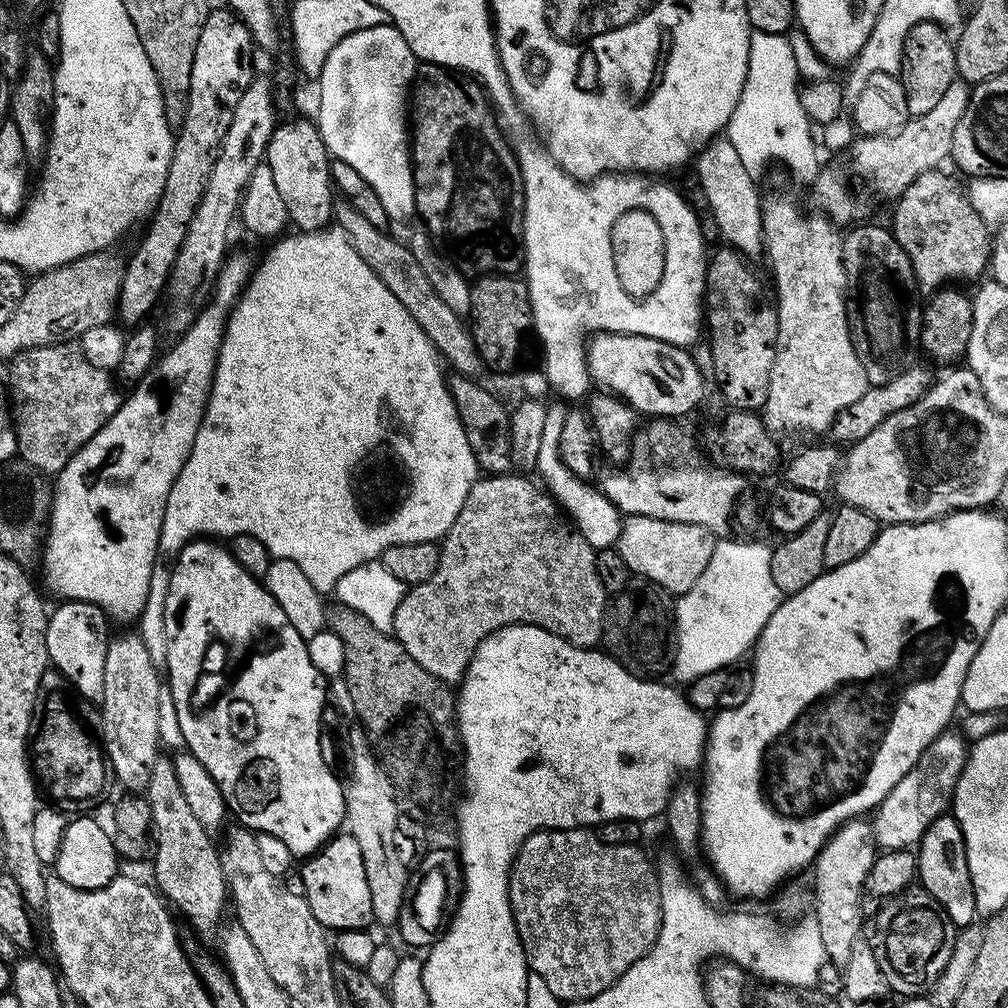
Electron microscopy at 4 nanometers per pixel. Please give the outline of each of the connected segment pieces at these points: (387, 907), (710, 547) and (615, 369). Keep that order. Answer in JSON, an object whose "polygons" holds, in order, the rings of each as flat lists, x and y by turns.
{"polygons":[[[359,724,348,732,350,750,350,782,345,787,344,812,346,830,361,847,365,863,366,880,374,907,373,921,378,925,392,927,399,921,400,912,410,883,408,866,397,856,394,835,397,818,401,815,397,806,396,791,377,762,376,753,369,742,368,734]],[[624,516,620,525,620,536,614,547,626,566,630,566,633,577,649,585,663,588,669,594,690,590,702,570,710,566,710,554,714,554,717,537,702,526,690,526,686,522,662,522,658,518]],[[598,332,587,341,588,375,593,381,601,384,601,389,611,395,620,397,629,404,637,414,647,418,680,418,696,407,701,407,706,396,704,376,696,365,688,348,679,348,676,344,667,344,658,338,635,336,634,334,618,334,617,332]]]}

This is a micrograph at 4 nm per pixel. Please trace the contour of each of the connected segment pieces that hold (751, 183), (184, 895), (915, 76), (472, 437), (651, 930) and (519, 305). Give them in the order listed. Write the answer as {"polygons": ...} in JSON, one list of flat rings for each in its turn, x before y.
{"polygons":[[[717,138,700,149,695,157,698,185,705,192,704,204,721,237,745,257,761,255,764,248,764,231,762,230,762,195,756,189,757,177,738,158,738,150,727,138]],[[161,754,156,757,146,789,152,815,154,860,156,856,154,884,161,897,192,923,194,931,215,933,225,919,224,907,227,909,230,904,220,853,217,845,212,845,213,837,204,829,202,822,194,818,194,813,182,794,178,774,174,774,172,760,166,756]],[[932,20,918,22,906,34,902,62,900,63,899,78,906,90,906,110,909,117,921,116,946,95,946,90,955,82,956,75,956,45,953,37,948,37,949,29,943,24,936,24]],[[453,375,450,380,454,406,466,430,466,442,474,450,477,465,488,474,504,474,513,467,512,462,512,421,509,409,488,388,483,388,477,379,470,376]],[[553,828,543,832,536,832,520,847,520,853,512,863,512,877,508,879,508,897,514,914,514,922,518,930,518,938,524,947,524,957,528,959,531,975,542,978,546,986,550,986,561,1002,574,1000,589,1000,602,990,614,986,638,958,645,956,654,946,660,929,660,883,656,877,656,865,653,857,643,852,643,847,631,844,630,846,610,846,602,842,595,831,586,828]],[[480,274,471,281,470,331,485,365,496,372,508,372,520,356,524,331,533,327,532,303,527,283,512,274]]]}

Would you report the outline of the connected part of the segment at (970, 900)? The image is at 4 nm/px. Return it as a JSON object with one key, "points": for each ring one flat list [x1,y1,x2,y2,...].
{"points":[[939,816,926,830,918,845,918,880,931,896,946,910,957,929,965,928,977,919,974,902,974,886,970,878,970,866,966,862,966,842,956,817]]}

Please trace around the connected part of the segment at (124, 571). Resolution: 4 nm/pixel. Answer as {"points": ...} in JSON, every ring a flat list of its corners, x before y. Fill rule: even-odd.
{"points":[[233,251,225,259,210,299,196,315,196,321,168,353,161,355,148,373,134,384,120,408,70,458,70,462,55,477,52,494,52,511,48,513,48,526,42,541,44,580,56,597,62,600,85,600,103,608,113,621,139,621,144,615,152,592,152,571,156,556,161,555,160,535,166,518,166,502,170,490,190,458,194,438,200,429,208,396,212,392,212,379,216,373,216,359,224,341,224,327,254,271,254,260,244,252]]}

